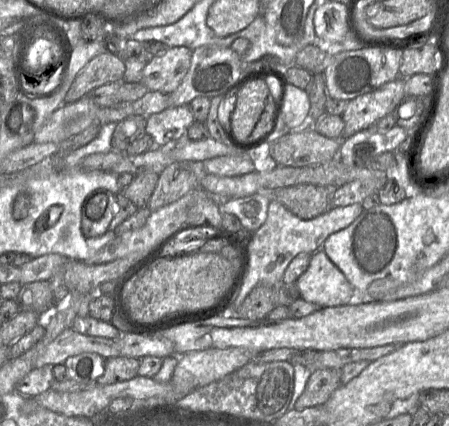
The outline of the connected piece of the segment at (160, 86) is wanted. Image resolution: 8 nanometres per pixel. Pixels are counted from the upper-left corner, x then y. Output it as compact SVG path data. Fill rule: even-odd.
M169 47L161 55L149 57L141 82L149 91L172 93L186 76L192 54L187 47Z

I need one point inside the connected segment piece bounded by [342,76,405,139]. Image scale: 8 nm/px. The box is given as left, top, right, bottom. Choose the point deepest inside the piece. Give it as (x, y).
(361, 112)

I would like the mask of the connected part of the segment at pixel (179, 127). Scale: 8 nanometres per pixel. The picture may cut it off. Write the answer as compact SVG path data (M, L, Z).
M190 105L168 107L147 118L146 133L153 138L155 147L161 147L185 136L194 121Z

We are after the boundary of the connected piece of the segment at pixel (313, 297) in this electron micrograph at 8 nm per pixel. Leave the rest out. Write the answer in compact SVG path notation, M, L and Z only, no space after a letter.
M323 249L311 254L309 266L296 285L300 298L321 308L348 304L353 295L353 287Z

